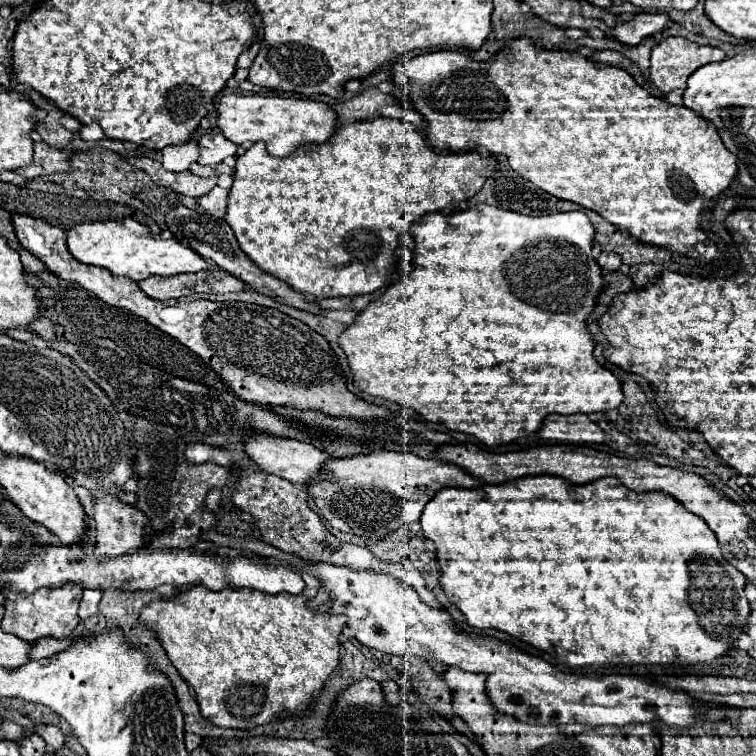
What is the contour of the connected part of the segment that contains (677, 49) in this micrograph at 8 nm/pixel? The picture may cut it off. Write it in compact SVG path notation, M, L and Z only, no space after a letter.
M666 38L652 48L650 80L654 86L668 94L676 88L686 88L686 78L700 66L722 62L726 56L720 48L700 46L686 38Z

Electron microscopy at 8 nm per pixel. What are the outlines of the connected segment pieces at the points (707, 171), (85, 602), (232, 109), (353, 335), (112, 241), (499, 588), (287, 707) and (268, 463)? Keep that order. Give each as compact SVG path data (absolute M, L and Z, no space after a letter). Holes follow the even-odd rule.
M518 38L514 42L508 44L506 54L500 52L496 58L492 58L490 62L478 62L474 58L468 58L460 52L452 52L452 50L438 50L438 52L426 52L422 56L410 58L408 62L400 62L394 66L396 72L396 84L404 84L408 86L408 94L410 100L414 104L414 108L424 116L426 120L426 140L430 142L430 146L434 146L436 150L442 152L466 152L466 150L476 150L478 146L484 146L490 154L504 154L510 160L510 166L526 180L530 180L534 186L542 188L544 192L558 196L562 200L570 200L576 202L588 210L598 212L602 218L606 218L608 222L612 222L614 226L618 226L620 230L630 232L636 240L650 244L650 246L658 246L658 248L668 248L672 252L690 256L694 260L700 262L710 262L720 258L720 250L718 246L706 236L706 232L700 228L700 216L704 206L716 198L718 194L722 194L730 182L738 176L738 164L734 154L730 154L718 134L718 130L714 130L714 124L706 122L706 118L702 118L702 114L698 114L696 110L684 108L684 106L674 106L668 104L662 98L656 98L652 94L648 94L642 86L636 84L636 80L622 68L616 66L606 66L606 64L594 64L592 60L574 54L574 56L562 56L562 50L534 50L534 44L528 38Z
M92 588L84 590L82 602L80 602L80 618L82 620L86 620L86 618L90 618L90 616L96 614L100 598L102 598L102 590L92 590Z
M224 94L218 106L218 128L222 134L234 142L266 142L266 148L272 156L288 156L302 144L324 144L330 142L332 134L338 130L338 114L324 102L302 100L302 98L284 98L284 96L242 96L242 94Z
M478 204L458 214L440 214L440 212L424 214L418 222L414 222L412 234L416 238L414 269L412 260L398 261L399 279L390 284L388 290L378 300L374 300L366 310L362 310L356 322L350 324L348 330L344 330L338 338L338 344L348 356L354 384L360 392L408 406L416 410L418 414L422 414L428 422L440 422L448 430L470 434L490 448L504 446L514 442L516 438L524 438L532 432L538 432L548 414L554 414L554 412L592 414L592 412L612 410L612 408L618 408L618 404L622 404L624 400L622 384L610 370L600 366L596 358L592 356L594 340L586 326L586 318L596 304L594 298L602 290L602 268L590 254L594 246L596 230L584 212L558 212L552 216L522 216L522 214L506 212L502 208L494 208L488 204Z
M122 218L122 220L100 220L100 222L84 222L74 226L68 234L68 250L78 262L100 266L110 270L112 276L126 276L134 282L144 280L148 276L174 276L182 272L198 272L198 270L214 270L214 262L198 256L188 246L172 238L162 238L152 234L144 224Z
M530 476L530 478L520 478L520 480L514 480L514 482L506 482L506 484L484 484L482 488L474 488L474 490L466 490L466 488L444 488L440 490L424 508L422 512L422 518L420 518L420 524L422 524L422 534L426 538L430 538L434 544L436 544L436 558L438 558L438 564L440 564L440 586L442 590L446 592L448 600L466 616L466 622L474 628L496 628L496 630L502 630L514 638L520 638L524 640L526 644L550 654L552 658L558 658L562 660L566 666L586 666L598 668L602 664L610 664L610 662L616 662L616 664L672 664L672 662L682 662L682 664L710 664L714 662L718 656L724 656L728 650L732 650L734 646L734 640L746 630L746 622L750 618L750 606L748 606L748 600L746 600L746 594L744 594L744 586L746 586L746 578L742 572L738 572L734 566L730 566L724 558L722 558L722 552L720 552L720 546L718 546L718 540L716 540L716 534L708 528L708 524L694 516L692 512L688 512L686 508L682 508L682 504L678 500L674 500L672 496L666 496L666 494L656 494L656 492L650 492L650 494L640 494L636 496L634 492L626 490L616 478L602 478L602 480L596 480L596 482L590 482L590 484L584 484L584 486L574 486L562 478L556 478L556 476ZM476 496L486 496L488 500L492 502L478 502ZM522 498L532 498L532 500L522 500ZM496 500L522 500L522 502L496 502Z
M302 574L302 578L306 582L306 592L298 596L290 596L286 592L270 596L250 588L226 588L222 592L212 592L202 586L194 586L180 592L176 598L144 606L140 616L142 624L158 634L170 662L194 688L202 716L208 722L214 722L214 726L250 730L254 726L314 714L312 704L340 662L340 634L348 618L310 612L304 604L316 596L320 582L310 574Z
M256 434L246 438L246 454L264 470L270 474L276 474L280 478L290 480L292 484L302 484L302 486L312 486L318 482L326 482L330 480L330 472L324 470L326 464L326 454L324 450L312 446L312 444L304 444L298 440L288 440L288 438L274 438L268 434Z

